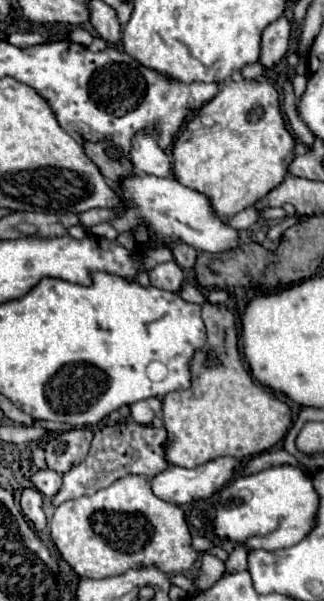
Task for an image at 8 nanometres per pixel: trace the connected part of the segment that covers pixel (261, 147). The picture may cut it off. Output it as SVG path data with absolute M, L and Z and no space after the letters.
M276 74L260 80L230 80L224 82L220 92L202 106L200 114L194 116L186 130L174 142L174 176L188 188L194 188L206 196L210 196L214 208L222 212L222 216L232 218L240 210L254 206L262 200L270 190L274 190L288 174L288 166L294 160L296 140L288 132L284 124L284 116L280 110L280 94L276 90Z

